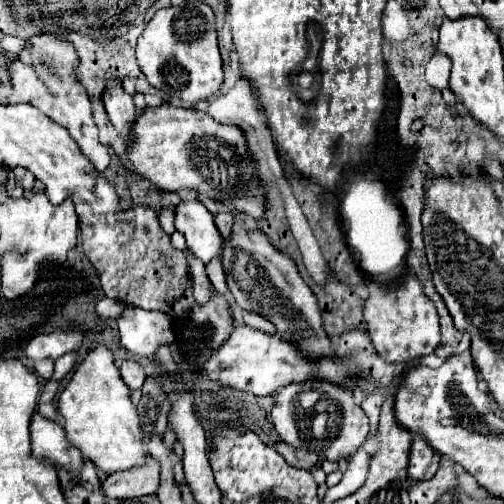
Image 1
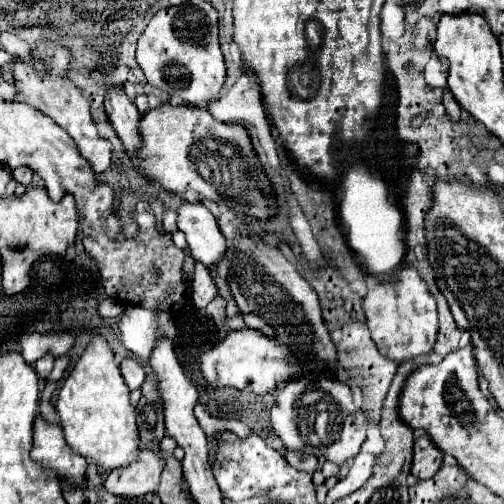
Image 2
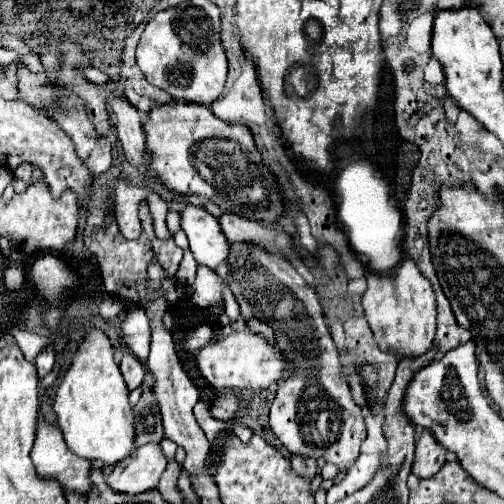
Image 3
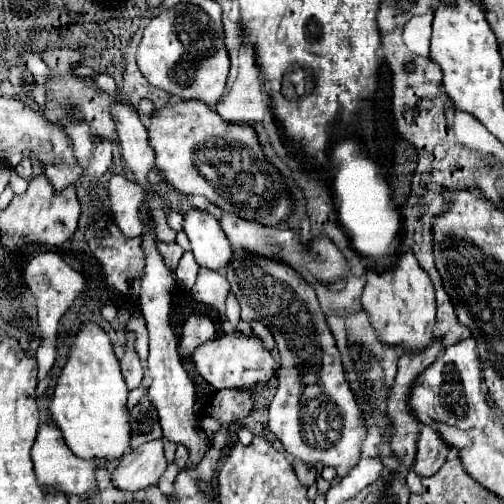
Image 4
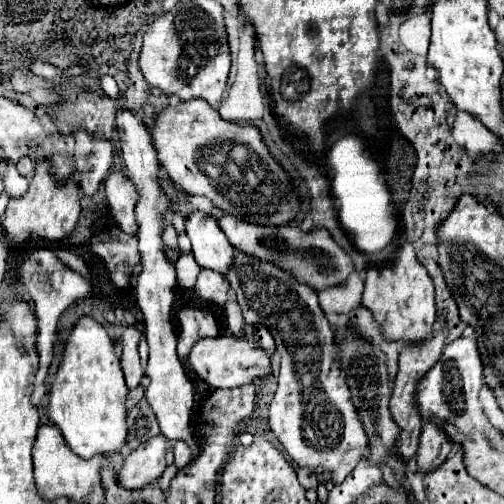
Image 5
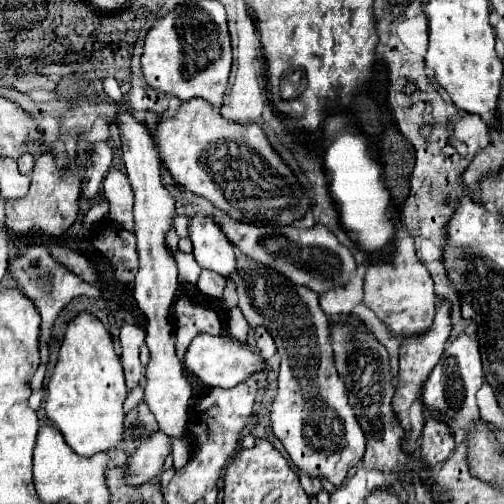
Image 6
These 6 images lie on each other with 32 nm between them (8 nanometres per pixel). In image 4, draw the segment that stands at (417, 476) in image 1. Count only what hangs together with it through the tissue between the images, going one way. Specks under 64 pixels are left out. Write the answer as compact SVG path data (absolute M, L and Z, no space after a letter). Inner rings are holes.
M422 424L420 438L418 438L416 464L414 464L416 474L432 476L446 462L448 452L450 452L450 446L440 438L438 430L428 424Z

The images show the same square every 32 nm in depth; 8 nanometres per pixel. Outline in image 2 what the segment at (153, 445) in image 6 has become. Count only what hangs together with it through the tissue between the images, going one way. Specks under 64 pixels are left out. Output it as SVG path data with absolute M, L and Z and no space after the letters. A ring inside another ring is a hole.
M146 446L138 452L138 460L134 460L130 466L112 470L104 480L104 486L116 496L142 496L156 492L162 468L162 456Z

